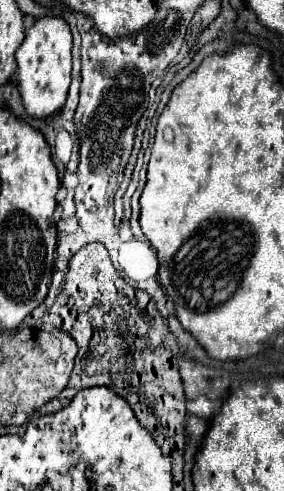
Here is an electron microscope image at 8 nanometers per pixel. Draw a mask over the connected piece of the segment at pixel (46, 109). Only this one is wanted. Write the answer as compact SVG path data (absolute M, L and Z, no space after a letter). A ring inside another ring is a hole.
M40 17L26 31L22 45L16 51L18 89L28 115L50 117L66 103L72 71L72 33L62 17Z

